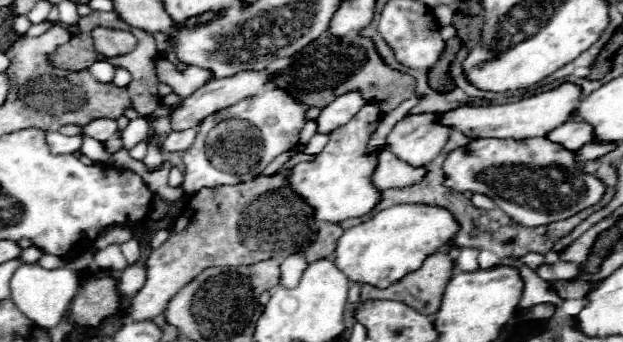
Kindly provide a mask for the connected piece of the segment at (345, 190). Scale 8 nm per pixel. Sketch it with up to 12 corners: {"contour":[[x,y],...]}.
{"contour":[[374,104],[296,164],[286,182],[314,220],[368,214],[380,200],[366,156]]}

